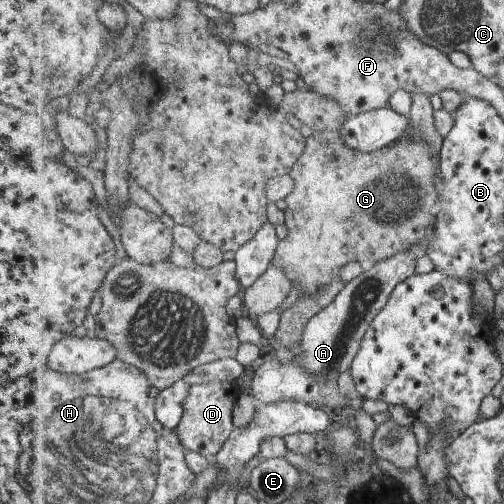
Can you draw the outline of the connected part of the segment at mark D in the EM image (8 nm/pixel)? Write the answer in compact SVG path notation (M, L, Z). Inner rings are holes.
M229 382L202 383L190 388L184 404L182 421L176 428L180 441L187 450L204 454L208 458L215 456L230 439L236 429L234 423L234 406L243 392L237 384Z

